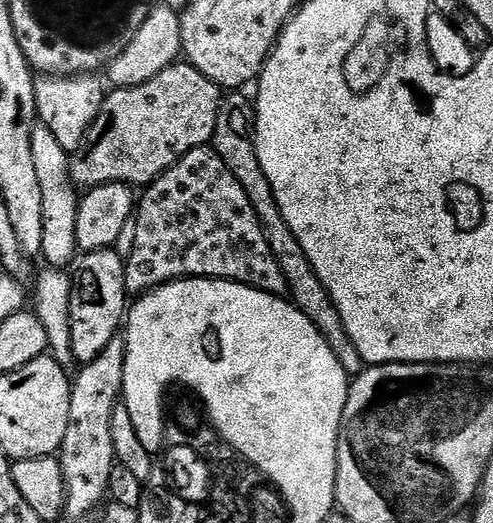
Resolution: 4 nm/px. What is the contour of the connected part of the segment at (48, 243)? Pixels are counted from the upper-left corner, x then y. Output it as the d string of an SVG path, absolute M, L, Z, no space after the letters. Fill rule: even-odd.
M38 121L31 129L31 158L35 165L35 177L39 177L39 189L43 189L43 249L40 258L46 259L45 263L50 268L65 269L79 255L75 237L79 191L69 175L71 155L63 149L63 145L59 145L51 129Z

